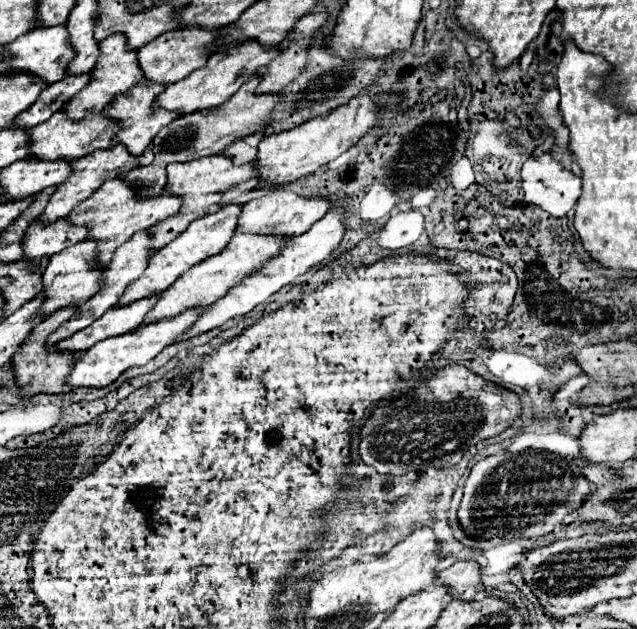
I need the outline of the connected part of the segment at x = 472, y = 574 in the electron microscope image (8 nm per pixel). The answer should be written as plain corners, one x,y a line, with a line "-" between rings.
459,560
447,570
439,572
439,584
449,588
451,598
457,600
473,600
477,594
477,586
481,580
481,572
475,560

